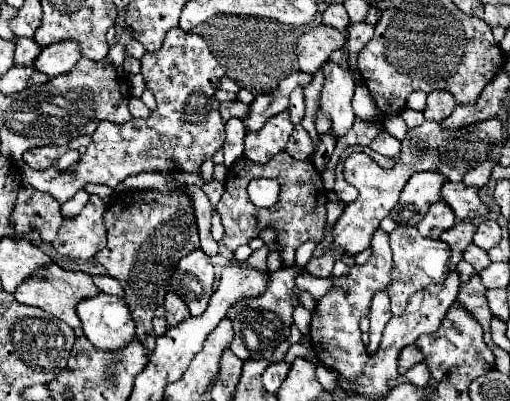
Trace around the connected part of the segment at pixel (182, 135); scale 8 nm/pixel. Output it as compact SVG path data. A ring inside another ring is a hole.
M175 27L167 33L163 47L141 57L141 75L157 99L157 111L149 119L131 119L125 125L99 123L87 153L73 173L59 173L55 167L35 171L23 165L23 181L37 191L49 193L59 203L69 201L87 183L115 189L129 175L141 171L189 171L195 173L205 157L211 157L225 143L225 123L219 115L215 91L225 69L211 53L203 37ZM143 161L143 163L139 163Z

